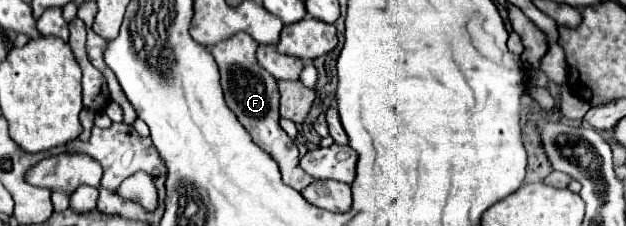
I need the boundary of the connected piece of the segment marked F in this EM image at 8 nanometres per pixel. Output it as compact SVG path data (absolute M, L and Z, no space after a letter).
M238 32L236 36L224 40L224 44L216 44L216 48L210 48L210 52L220 68L224 96L232 112L238 116L244 128L252 134L254 142L276 160L276 164L280 166L284 184L292 186L294 190L304 190L312 182L312 176L300 168L298 148L278 124L278 118L280 118L278 86L276 86L276 80L272 80L272 76L268 76L268 72L264 72L264 68L256 64L256 48L258 44L256 40L252 40L252 36L248 36L246 32Z

